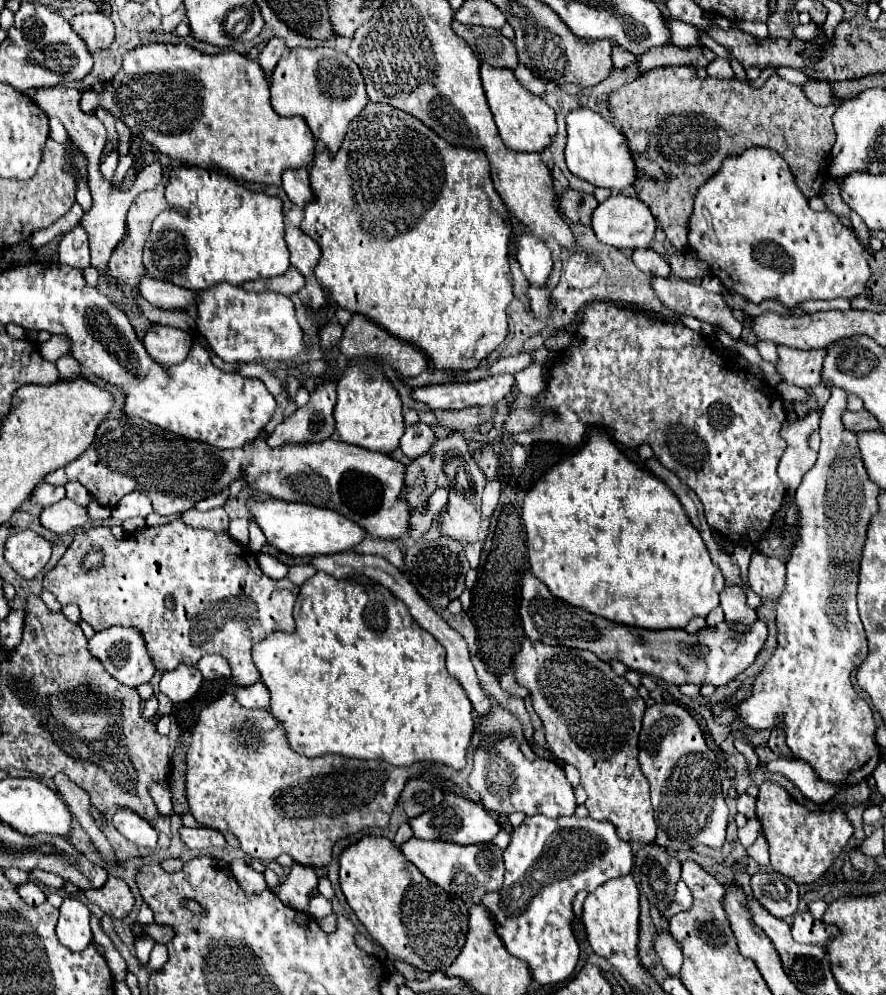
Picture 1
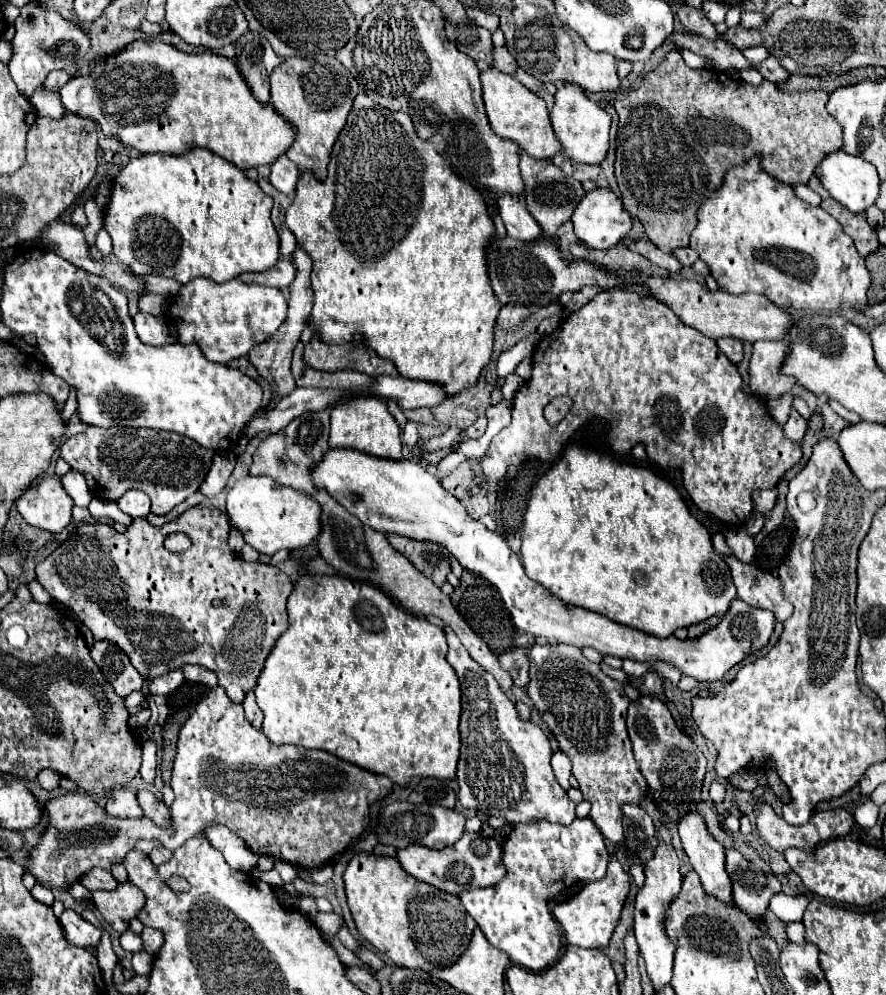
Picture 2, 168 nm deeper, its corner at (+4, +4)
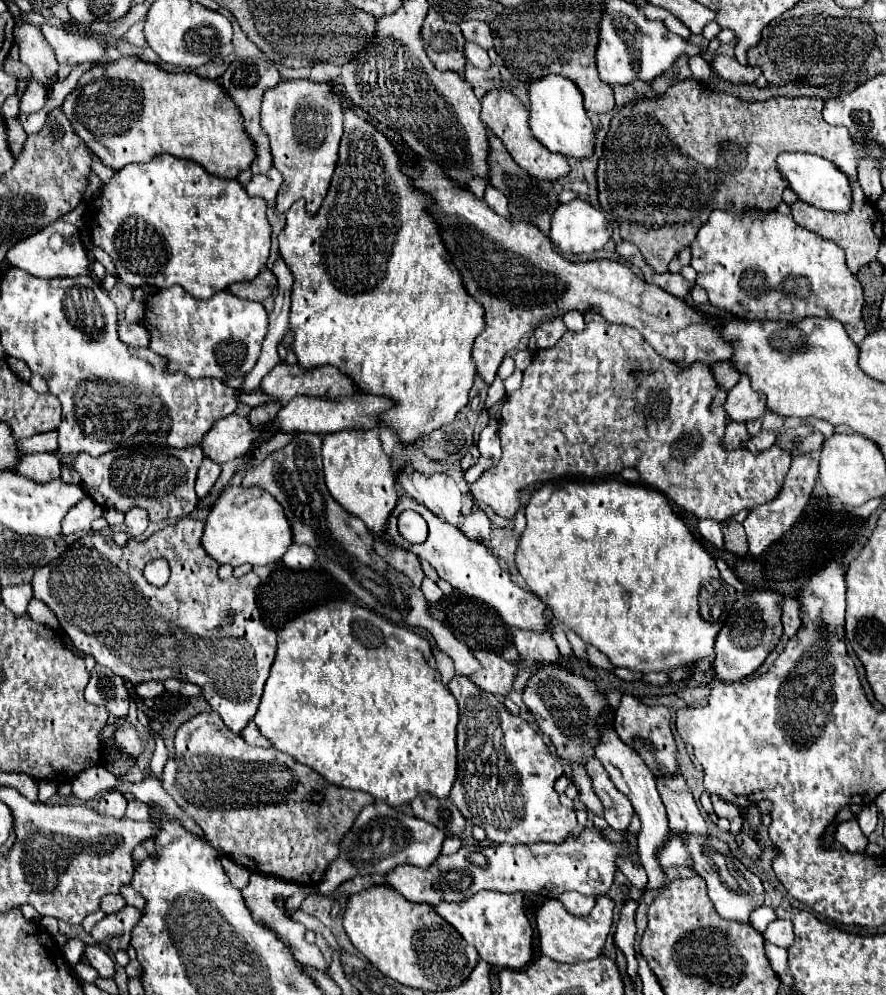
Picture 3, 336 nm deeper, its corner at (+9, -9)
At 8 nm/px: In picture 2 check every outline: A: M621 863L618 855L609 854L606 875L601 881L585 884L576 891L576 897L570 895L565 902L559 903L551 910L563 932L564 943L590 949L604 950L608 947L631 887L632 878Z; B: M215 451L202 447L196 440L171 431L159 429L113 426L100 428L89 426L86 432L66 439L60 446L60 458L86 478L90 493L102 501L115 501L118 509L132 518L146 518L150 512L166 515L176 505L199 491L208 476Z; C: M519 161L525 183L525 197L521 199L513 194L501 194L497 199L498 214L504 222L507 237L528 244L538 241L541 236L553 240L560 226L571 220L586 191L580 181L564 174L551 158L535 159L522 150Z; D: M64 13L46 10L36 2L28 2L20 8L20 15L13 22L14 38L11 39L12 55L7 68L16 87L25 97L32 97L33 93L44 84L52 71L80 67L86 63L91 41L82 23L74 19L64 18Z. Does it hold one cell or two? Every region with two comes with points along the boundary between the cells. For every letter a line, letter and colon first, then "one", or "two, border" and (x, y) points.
A: one
B: two, border (115, 501), (130, 488), (137, 488), (147, 496), (151, 511)
C: two, border (522, 199), (524, 206), (538, 223), (543, 235)
D: one

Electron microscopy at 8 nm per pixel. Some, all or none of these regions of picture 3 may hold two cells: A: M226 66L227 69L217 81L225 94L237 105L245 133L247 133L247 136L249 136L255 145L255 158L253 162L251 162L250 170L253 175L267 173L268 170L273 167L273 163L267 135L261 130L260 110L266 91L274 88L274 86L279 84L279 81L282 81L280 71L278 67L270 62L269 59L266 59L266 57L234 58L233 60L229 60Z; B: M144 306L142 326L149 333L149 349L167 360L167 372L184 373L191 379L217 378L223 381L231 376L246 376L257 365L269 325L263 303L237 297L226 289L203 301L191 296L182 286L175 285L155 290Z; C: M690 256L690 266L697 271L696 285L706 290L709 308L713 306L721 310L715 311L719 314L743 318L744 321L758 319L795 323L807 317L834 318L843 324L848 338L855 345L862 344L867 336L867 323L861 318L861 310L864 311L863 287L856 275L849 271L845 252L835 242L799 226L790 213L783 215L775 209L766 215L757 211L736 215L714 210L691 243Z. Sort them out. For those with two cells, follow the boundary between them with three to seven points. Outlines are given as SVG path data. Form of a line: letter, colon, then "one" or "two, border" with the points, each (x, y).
A: one
B: one
C: one

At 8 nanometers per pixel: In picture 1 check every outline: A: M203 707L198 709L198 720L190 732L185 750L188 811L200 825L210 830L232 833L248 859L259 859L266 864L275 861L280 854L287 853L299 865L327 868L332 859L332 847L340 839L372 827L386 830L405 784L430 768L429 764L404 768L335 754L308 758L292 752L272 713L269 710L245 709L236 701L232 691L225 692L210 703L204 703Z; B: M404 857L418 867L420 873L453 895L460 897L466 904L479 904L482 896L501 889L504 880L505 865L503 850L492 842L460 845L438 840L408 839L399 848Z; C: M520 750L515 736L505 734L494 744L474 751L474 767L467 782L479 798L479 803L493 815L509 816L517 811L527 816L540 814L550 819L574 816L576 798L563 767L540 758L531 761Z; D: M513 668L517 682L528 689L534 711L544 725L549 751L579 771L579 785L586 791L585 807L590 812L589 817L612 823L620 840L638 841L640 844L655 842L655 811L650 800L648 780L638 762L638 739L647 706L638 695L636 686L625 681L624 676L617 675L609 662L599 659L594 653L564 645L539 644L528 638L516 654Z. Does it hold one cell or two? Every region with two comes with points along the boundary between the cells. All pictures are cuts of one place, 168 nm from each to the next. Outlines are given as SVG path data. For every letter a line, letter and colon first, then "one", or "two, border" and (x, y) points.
A: one
B: one
C: one
D: one

